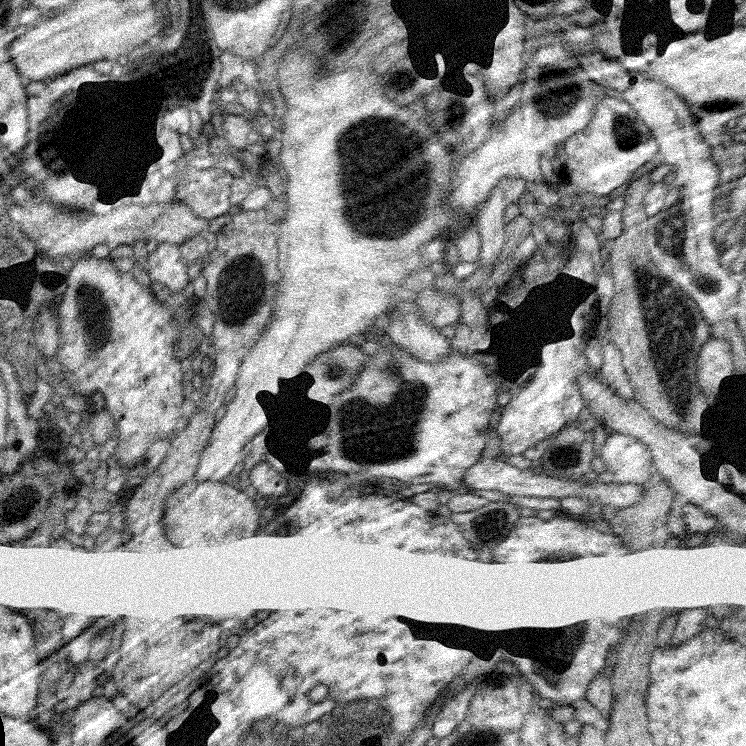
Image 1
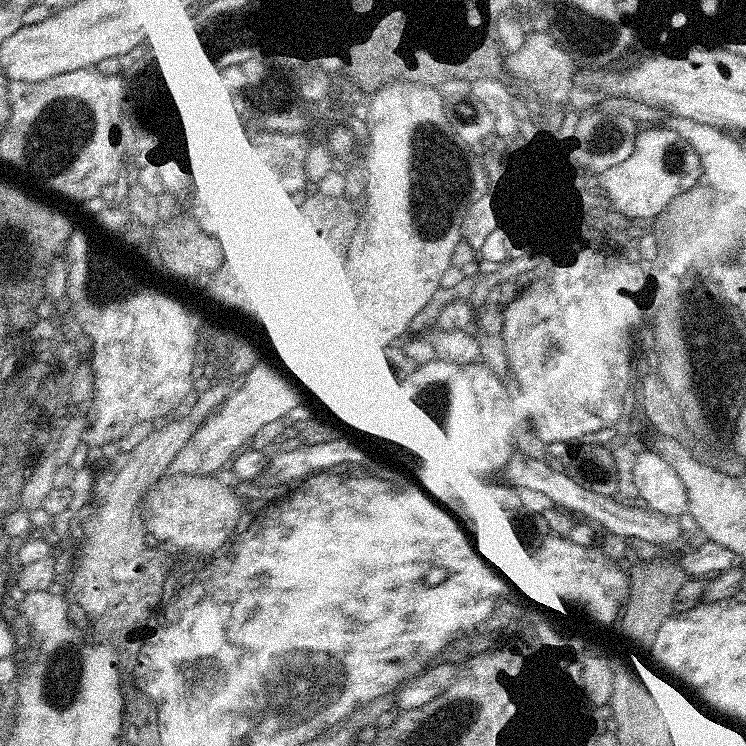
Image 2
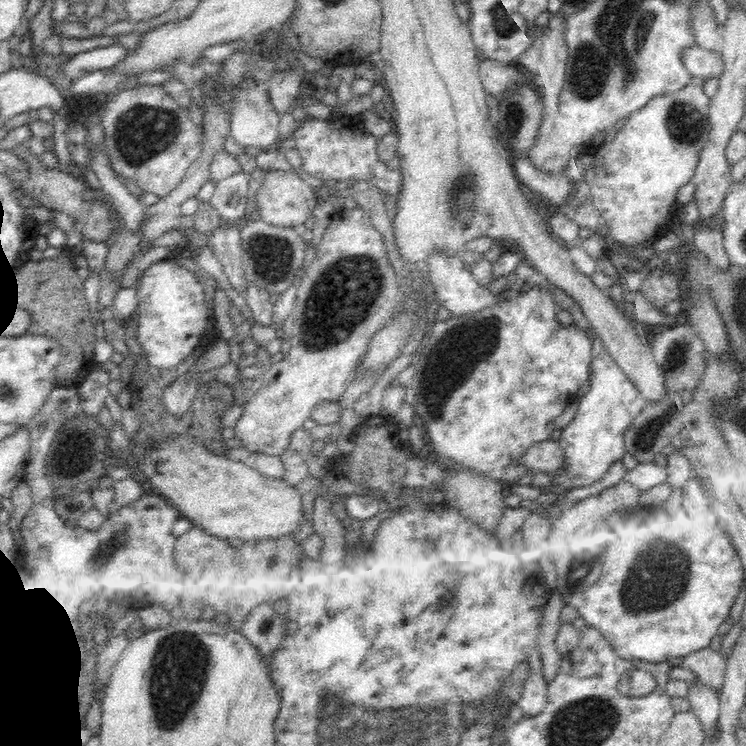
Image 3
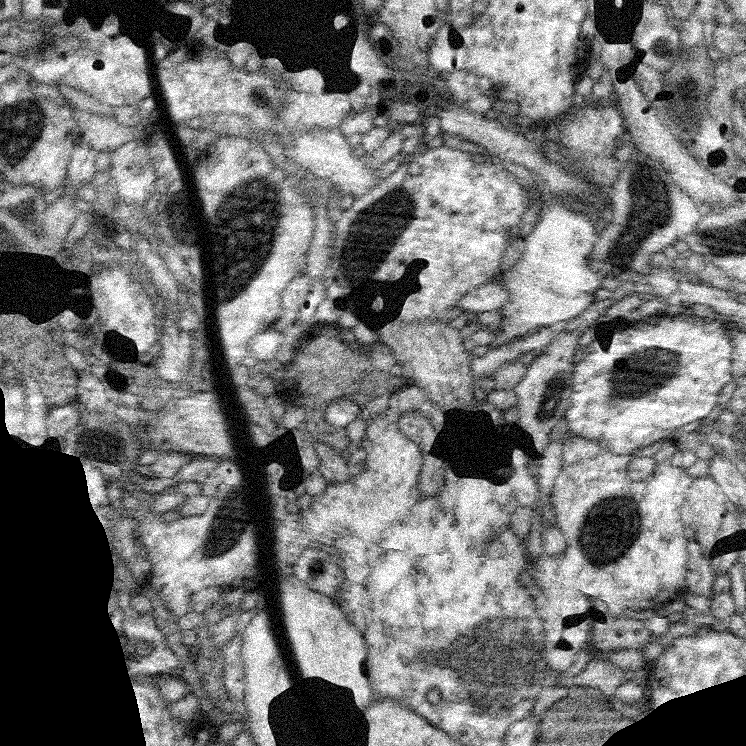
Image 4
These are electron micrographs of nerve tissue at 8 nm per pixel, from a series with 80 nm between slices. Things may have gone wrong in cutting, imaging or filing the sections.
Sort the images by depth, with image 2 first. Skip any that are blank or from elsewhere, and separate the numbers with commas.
2, 1, 3, 4

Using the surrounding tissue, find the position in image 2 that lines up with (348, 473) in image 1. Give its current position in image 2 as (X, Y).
(362, 464)

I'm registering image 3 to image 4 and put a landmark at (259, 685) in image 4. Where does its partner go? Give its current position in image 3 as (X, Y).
(119, 705)

